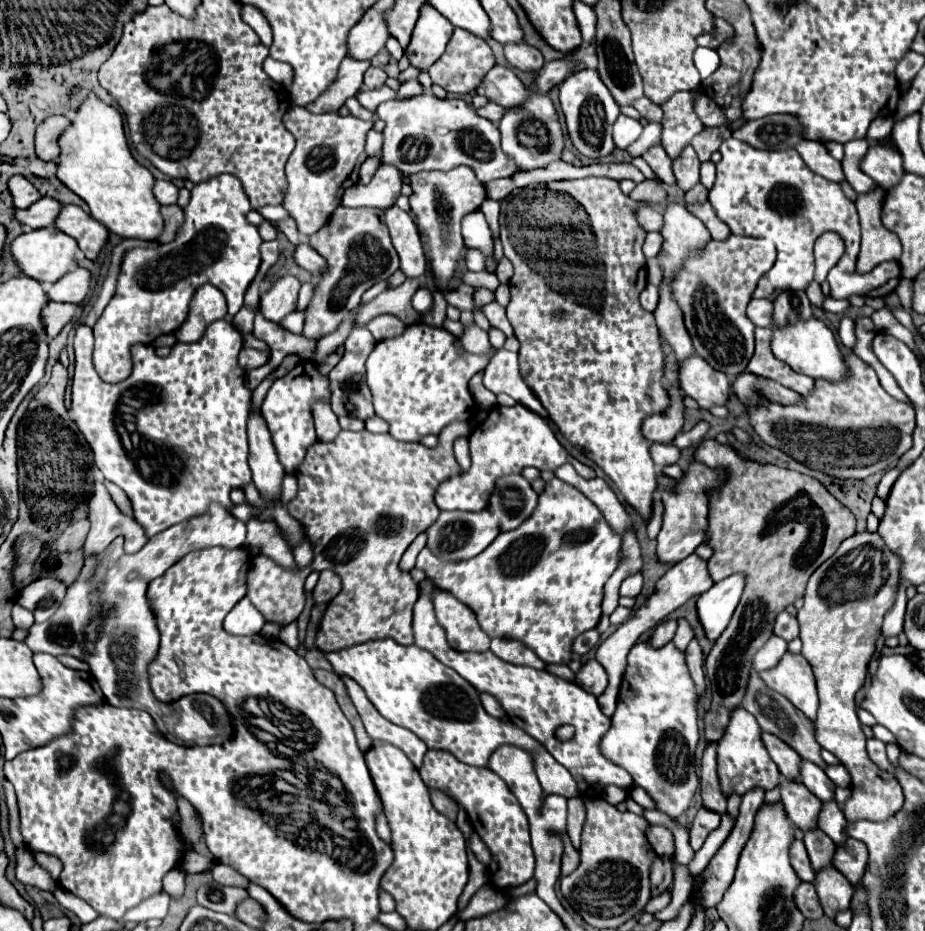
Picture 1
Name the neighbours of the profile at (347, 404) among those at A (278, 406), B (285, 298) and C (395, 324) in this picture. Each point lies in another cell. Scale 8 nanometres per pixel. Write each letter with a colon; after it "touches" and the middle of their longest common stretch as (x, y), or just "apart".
A: touches (330, 389)
B: apart
C: touches (371, 333)

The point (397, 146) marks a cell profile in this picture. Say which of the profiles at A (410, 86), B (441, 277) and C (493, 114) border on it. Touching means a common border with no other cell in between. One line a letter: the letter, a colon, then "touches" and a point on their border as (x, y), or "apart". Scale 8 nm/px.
A: touches (411, 96)
B: touches (450, 170)
C: touches (486, 118)

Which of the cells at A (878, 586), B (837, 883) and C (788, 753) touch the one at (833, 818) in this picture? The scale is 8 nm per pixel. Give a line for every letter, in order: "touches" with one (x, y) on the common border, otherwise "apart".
A: touches (844, 814)
B: apart
C: apart

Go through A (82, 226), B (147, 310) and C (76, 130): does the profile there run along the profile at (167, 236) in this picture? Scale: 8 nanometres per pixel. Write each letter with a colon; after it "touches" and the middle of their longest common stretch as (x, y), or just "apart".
A: apart
B: touches (179, 227)
C: touches (163, 222)

